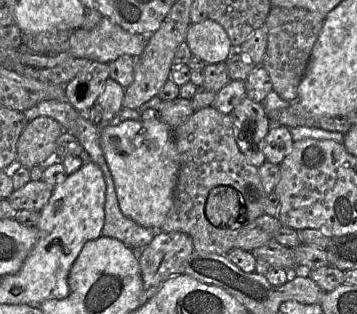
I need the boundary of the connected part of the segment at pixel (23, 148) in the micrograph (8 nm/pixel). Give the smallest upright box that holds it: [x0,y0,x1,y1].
[16,117,64,169]

